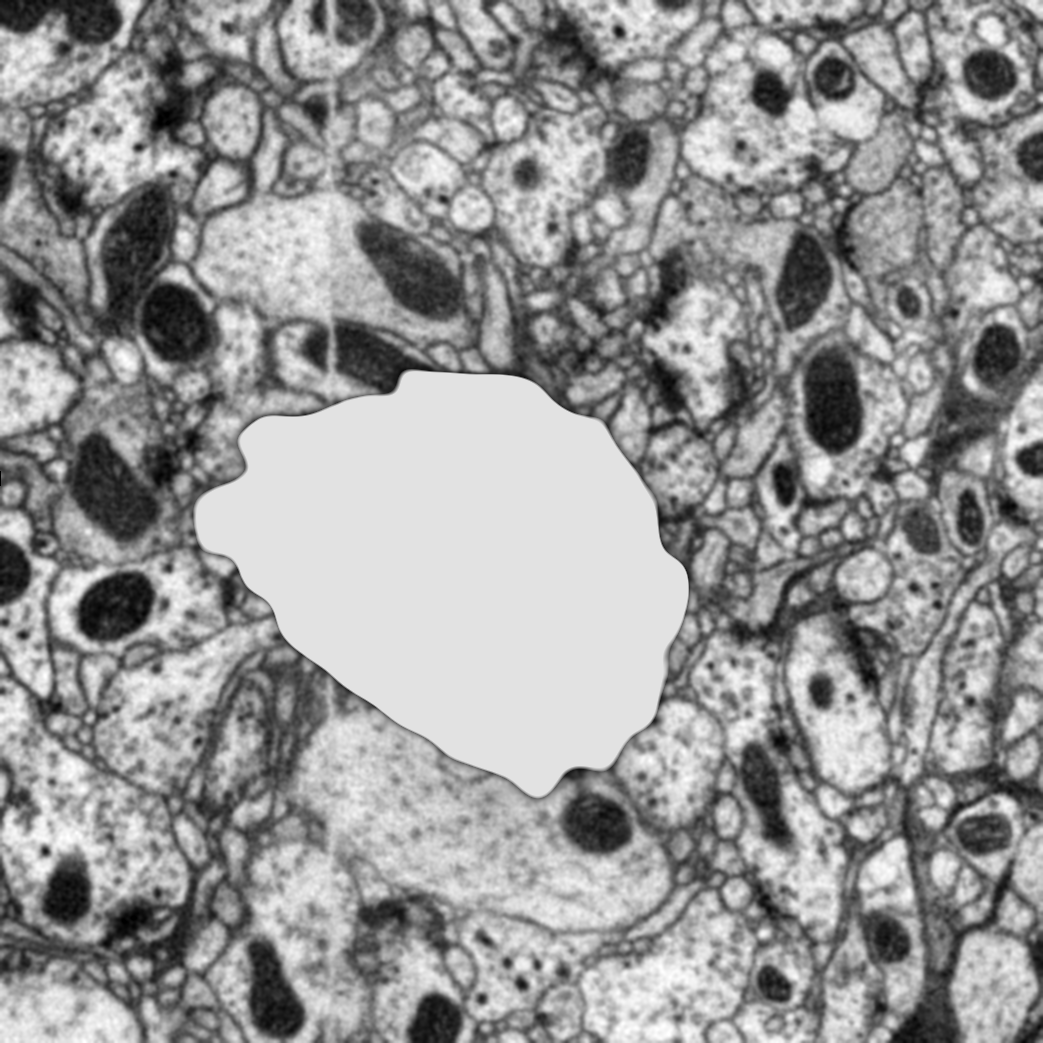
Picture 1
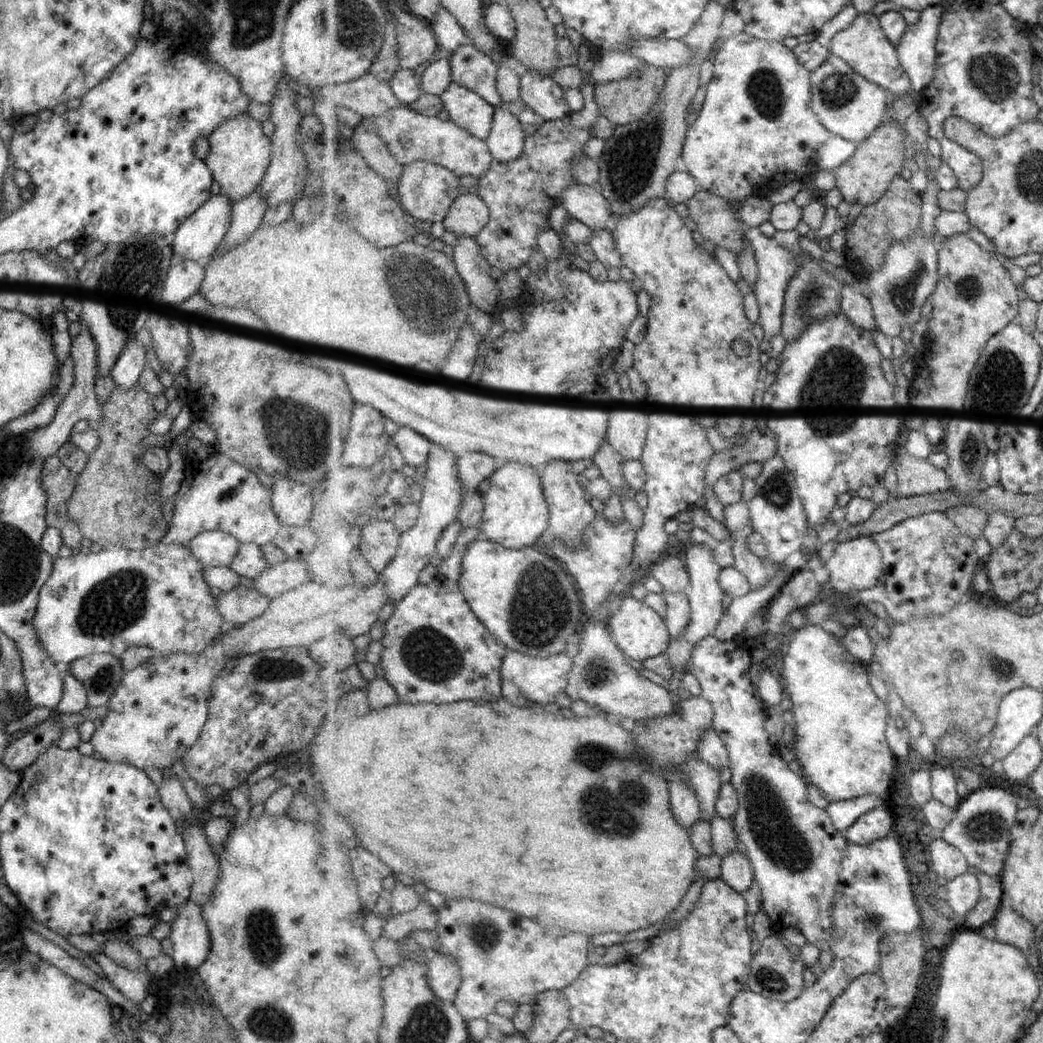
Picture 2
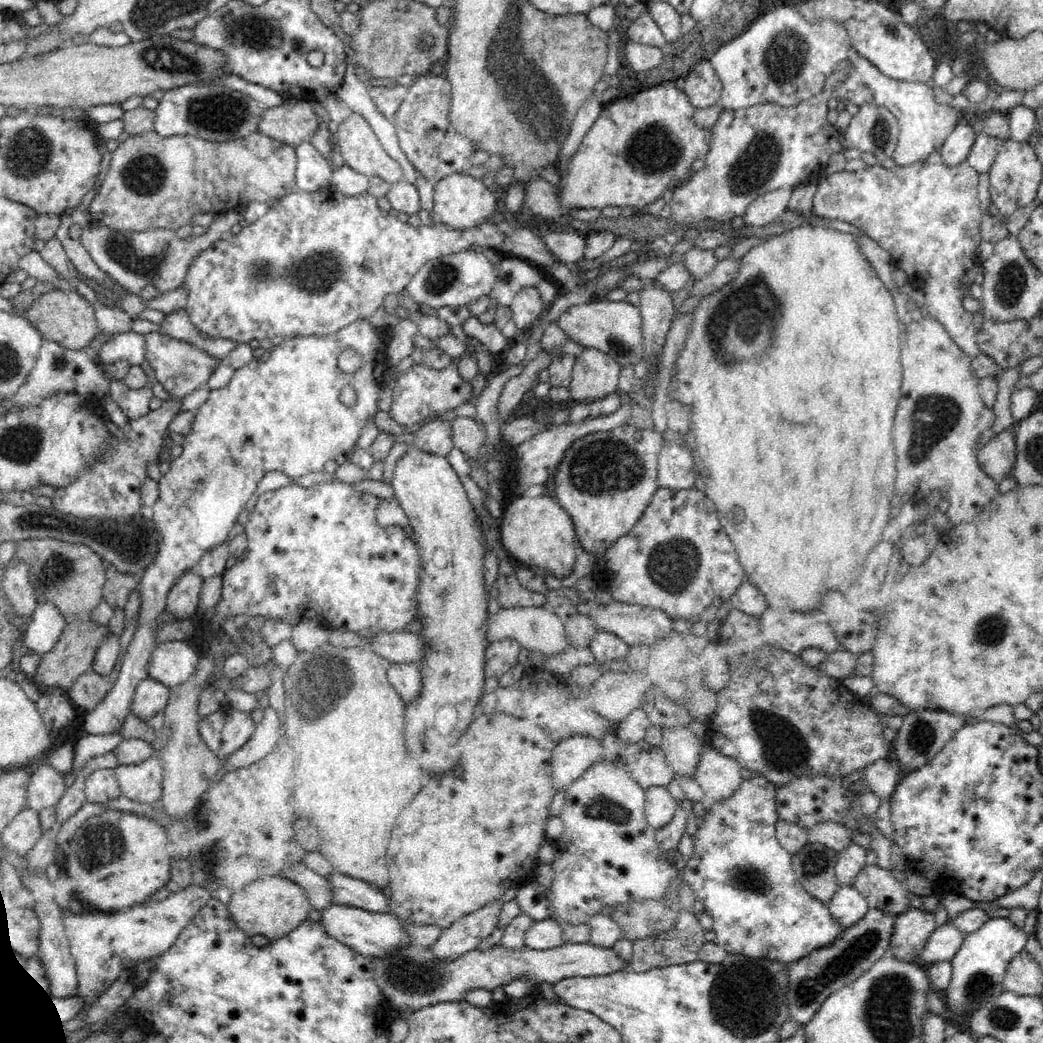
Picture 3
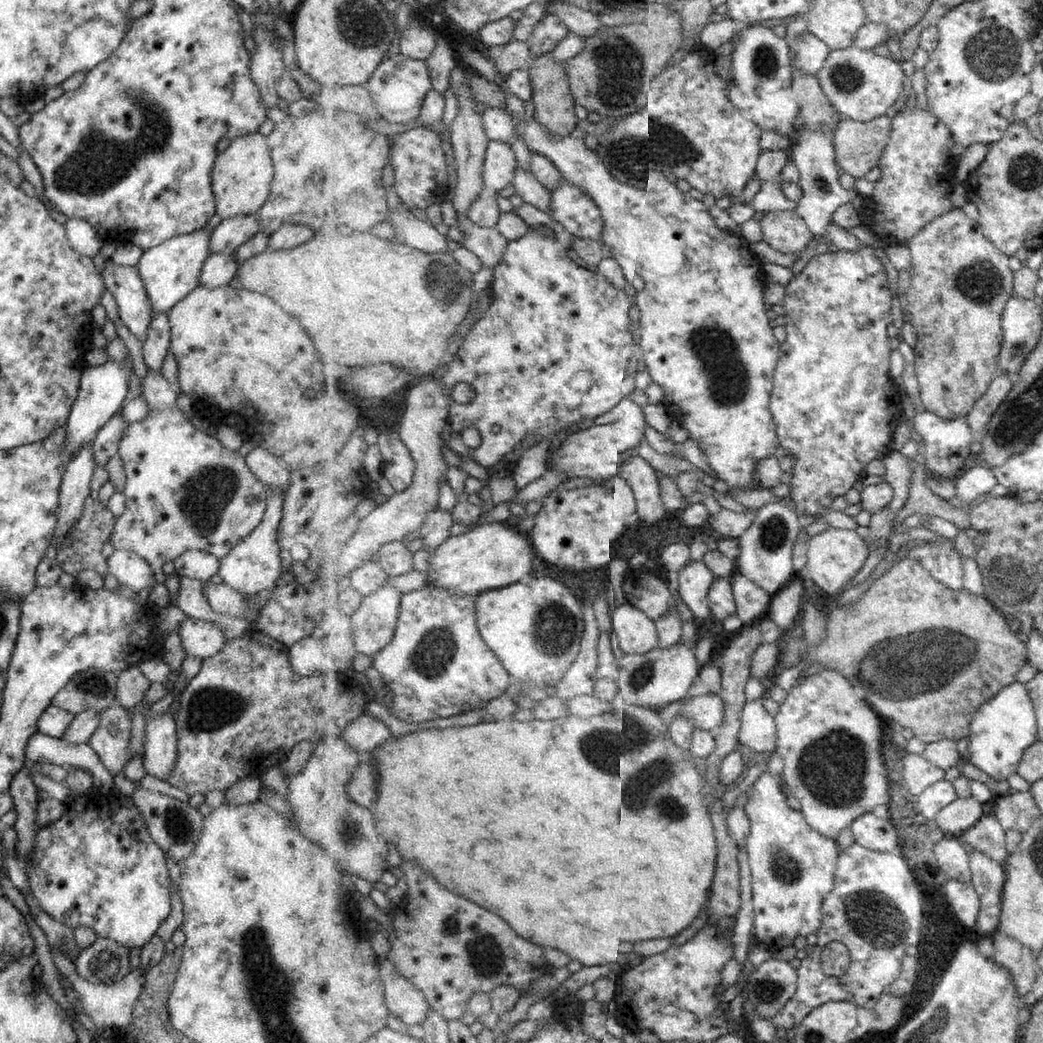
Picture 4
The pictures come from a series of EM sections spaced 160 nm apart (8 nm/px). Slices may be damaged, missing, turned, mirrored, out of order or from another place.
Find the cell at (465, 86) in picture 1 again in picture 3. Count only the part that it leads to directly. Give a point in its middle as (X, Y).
(149, 699)

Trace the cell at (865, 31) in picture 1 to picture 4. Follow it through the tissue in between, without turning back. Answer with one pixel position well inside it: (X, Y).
(836, 12)

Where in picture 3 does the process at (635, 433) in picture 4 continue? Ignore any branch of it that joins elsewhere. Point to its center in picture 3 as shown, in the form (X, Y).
(452, 596)

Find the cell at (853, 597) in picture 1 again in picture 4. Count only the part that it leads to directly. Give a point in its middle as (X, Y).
(835, 557)

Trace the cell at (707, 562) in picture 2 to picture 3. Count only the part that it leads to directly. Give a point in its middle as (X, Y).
(615, 326)

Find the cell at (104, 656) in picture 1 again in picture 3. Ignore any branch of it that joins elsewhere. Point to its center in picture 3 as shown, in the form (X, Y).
(814, 865)

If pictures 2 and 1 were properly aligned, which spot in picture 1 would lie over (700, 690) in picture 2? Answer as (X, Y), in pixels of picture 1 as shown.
(699, 697)

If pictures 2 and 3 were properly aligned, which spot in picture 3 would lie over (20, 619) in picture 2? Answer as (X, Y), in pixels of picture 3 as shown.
(788, 960)

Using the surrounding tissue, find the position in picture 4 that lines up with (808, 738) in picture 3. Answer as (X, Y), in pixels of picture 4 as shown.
(221, 730)

